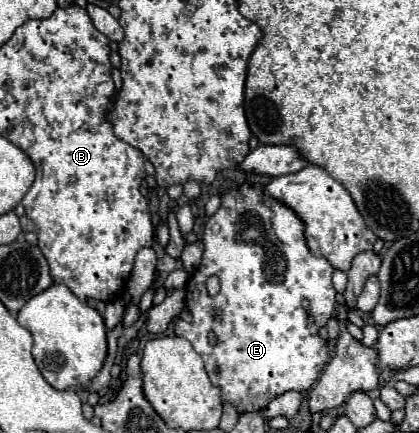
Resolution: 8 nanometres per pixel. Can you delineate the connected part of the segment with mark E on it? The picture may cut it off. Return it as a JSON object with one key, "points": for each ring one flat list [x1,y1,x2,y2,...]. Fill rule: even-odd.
{"points":[[249,183,225,193,219,211,209,217,205,225,205,251,201,265,185,287,187,309,199,335,187,339,203,357,211,383,221,389,221,403,233,405,239,415,261,411,269,401,291,389,301,393,309,391,329,361,329,343,319,335,319,327,323,327,335,311,335,289,331,285,333,265,329,265,325,257,315,257,307,249,303,221,291,209,285,213,285,223,273,221,273,213,275,211,269,207,265,193],[209,275,217,275,221,281,221,291,215,297,209,297,205,289,205,279],[303,303,309,303,309,313,315,323,307,319],[211,333,215,335,215,343,209,341]]}

